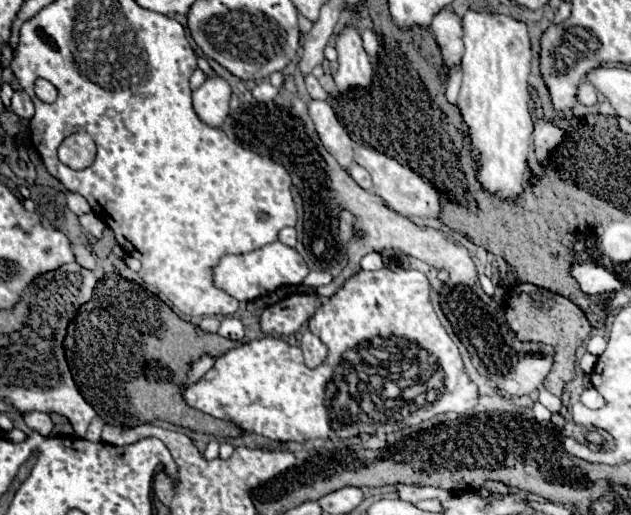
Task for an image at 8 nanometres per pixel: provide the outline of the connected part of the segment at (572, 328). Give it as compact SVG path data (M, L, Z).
M520 283L514 287L514 293L508 301L506 319L510 329L516 333L520 341L540 341L556 349L556 361L550 375L544 381L544 387L550 393L560 397L564 391L564 385L576 377L576 347L588 339L592 329L582 309L562 295L556 295L552 291L540 289L530 283Z

